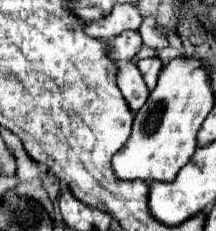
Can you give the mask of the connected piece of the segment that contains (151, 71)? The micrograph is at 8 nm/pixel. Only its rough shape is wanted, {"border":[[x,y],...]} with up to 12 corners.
{"border":[[159,57],[141,59],[137,67],[149,89],[155,89],[163,63]]}

